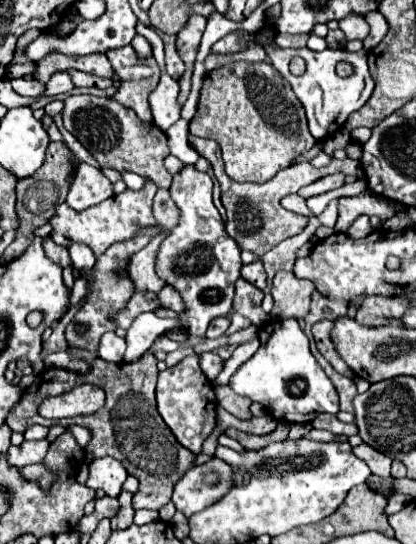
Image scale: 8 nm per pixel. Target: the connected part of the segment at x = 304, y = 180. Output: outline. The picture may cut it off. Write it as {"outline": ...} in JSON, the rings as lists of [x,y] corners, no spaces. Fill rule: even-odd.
{"outline":[[[341,129],[335,134],[332,134],[326,140],[323,151],[331,156],[331,164],[325,166],[325,168],[313,168],[309,162],[299,162],[299,164],[293,164],[289,168],[283,168],[275,178],[271,178],[269,182],[263,182],[263,184],[241,184],[241,182],[235,182],[231,180],[225,170],[223,170],[223,160],[221,160],[221,148],[217,142],[213,140],[205,140],[205,138],[197,138],[197,136],[189,136],[189,140],[195,144],[195,150],[205,156],[211,166],[213,166],[213,172],[215,172],[215,178],[219,180],[221,184],[221,202],[227,210],[227,224],[225,224],[225,232],[239,244],[239,248],[243,250],[243,244],[249,252],[253,252],[257,258],[261,258],[265,252],[269,252],[273,246],[277,246],[279,242],[283,242],[285,238],[291,238],[299,232],[303,232],[303,228],[307,226],[309,218],[307,216],[301,216],[301,214],[295,214],[295,212],[289,212],[285,210],[279,200],[291,192],[299,192],[299,188],[311,184],[313,180],[319,180],[323,176],[329,176],[329,174],[337,174],[337,172],[343,172],[345,176],[357,176],[359,174],[359,160],[351,160],[351,158],[345,158],[345,160],[337,160],[334,158],[333,153],[338,149],[344,149],[350,142],[351,135],[345,130]]]}

